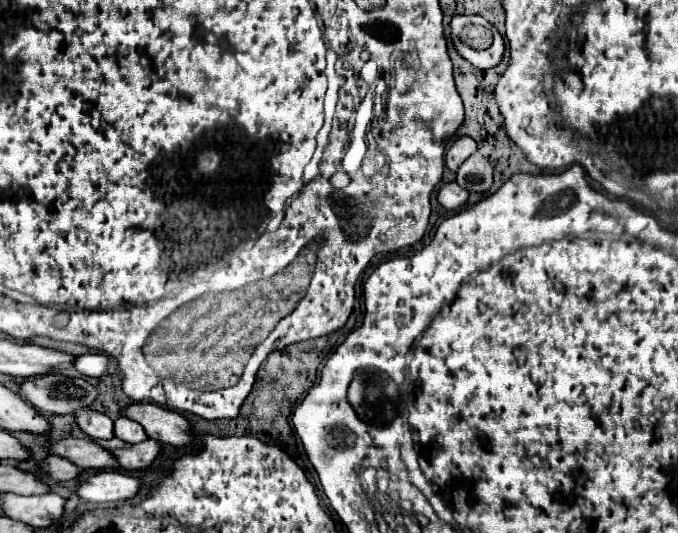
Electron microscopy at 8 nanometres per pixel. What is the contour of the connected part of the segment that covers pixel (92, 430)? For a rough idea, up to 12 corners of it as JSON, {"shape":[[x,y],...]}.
{"shape":[[79,408],[77,426],[91,438],[113,438],[113,420]]}

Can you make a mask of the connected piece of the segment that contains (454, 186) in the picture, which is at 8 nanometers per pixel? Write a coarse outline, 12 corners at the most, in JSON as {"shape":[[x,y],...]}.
{"shape":[[457,182],[441,186],[437,198],[445,210],[465,206],[469,192]]}

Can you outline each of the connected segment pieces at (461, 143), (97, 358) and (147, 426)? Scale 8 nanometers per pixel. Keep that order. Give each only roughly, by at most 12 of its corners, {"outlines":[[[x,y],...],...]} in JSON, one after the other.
{"outlines":[[[457,138],[445,156],[455,172],[475,150],[473,138]],[[83,354],[73,366],[83,376],[99,378],[107,370],[105,354]],[[133,402],[121,416],[171,446],[191,442],[191,426],[177,412]]]}

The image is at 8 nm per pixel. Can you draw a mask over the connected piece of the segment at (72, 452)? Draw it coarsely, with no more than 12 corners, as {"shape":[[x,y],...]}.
{"shape":[[91,438],[51,442],[51,454],[89,468],[117,466],[109,450]]}

